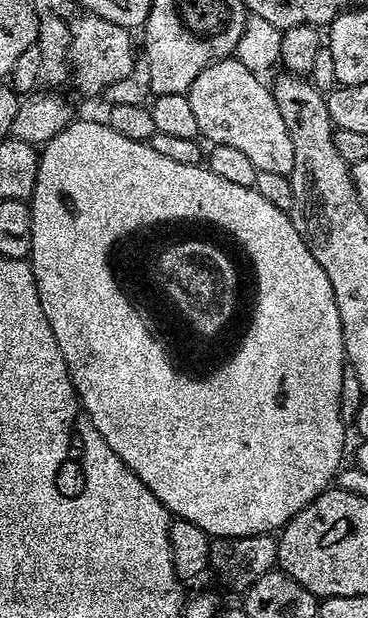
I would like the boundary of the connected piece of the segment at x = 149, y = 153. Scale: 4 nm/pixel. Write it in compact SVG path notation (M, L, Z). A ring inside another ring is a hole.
M79 120L71 121L65 130L44 144L40 151L37 159L37 179L29 211L31 212L31 248L27 261L33 267L33 275L37 281L37 291L39 292L39 304L43 304L43 316L47 316L47 324L51 324L51 332L55 332L55 344L59 344L59 352L63 352L63 360L69 369L73 389L77 392L80 409L94 422L94 426L103 436L103 440L110 445L111 452L115 452L115 456L119 456L123 460L123 464L127 464L127 468L131 468L131 472L135 472L135 476L139 476L139 480L143 480L143 484L147 484L147 488L151 488L151 492L155 492L157 499L169 509L170 515L203 528L203 532L208 534L210 539L273 534L280 531L282 526L287 525L299 511L307 508L307 504L311 504L311 500L315 500L324 490L330 489L338 471L342 469L341 453L345 450L346 427L341 420L341 389L343 388L343 372L347 368L343 348L343 324L339 324L339 308L335 308L335 292L331 288L331 280L327 280L327 272L323 272L319 260L315 260L315 256L311 256L311 248L307 248L307 244L303 244L303 236L299 236L299 232L295 232L295 224L286 211L275 208L275 204L267 204L267 200L263 200L263 196L259 196L259 192L252 186L231 184L228 180L215 176L215 172L211 172L208 165L193 165L171 160L170 157L159 155L154 148L144 142L127 140L127 136L119 136L119 132L115 132L104 121L79 122ZM183 216L185 218L213 218L213 222L221 222L221 226L229 226L229 230L233 230L233 234L237 234L237 238L241 238L241 242L245 242L245 246L249 246L249 254L253 254L253 262L257 262L257 274L261 274L261 306L257 306L257 322L253 322L253 330L249 330L249 338L245 338L245 346L241 346L241 354L237 354L237 358L233 358L233 362L229 362L229 366L225 366L225 370L221 370L221 374L217 374L217 378L209 378L209 382L189 382L189 378L181 378L178 374L173 374L173 370L169 370L169 362L165 362L165 354L161 354L161 350L157 350L157 346L153 346L153 338L149 338L149 334L145 334L145 326L141 326L137 314L133 314L133 310L129 310L129 302L125 302L125 298L121 298L121 294L117 294L117 286L113 286L113 278L109 278L109 266L105 266L105 254L109 254L109 242L113 242L113 238L117 238L117 234L125 234L125 230L133 230L133 226L141 226L141 222L153 222L153 218L181 218Z

